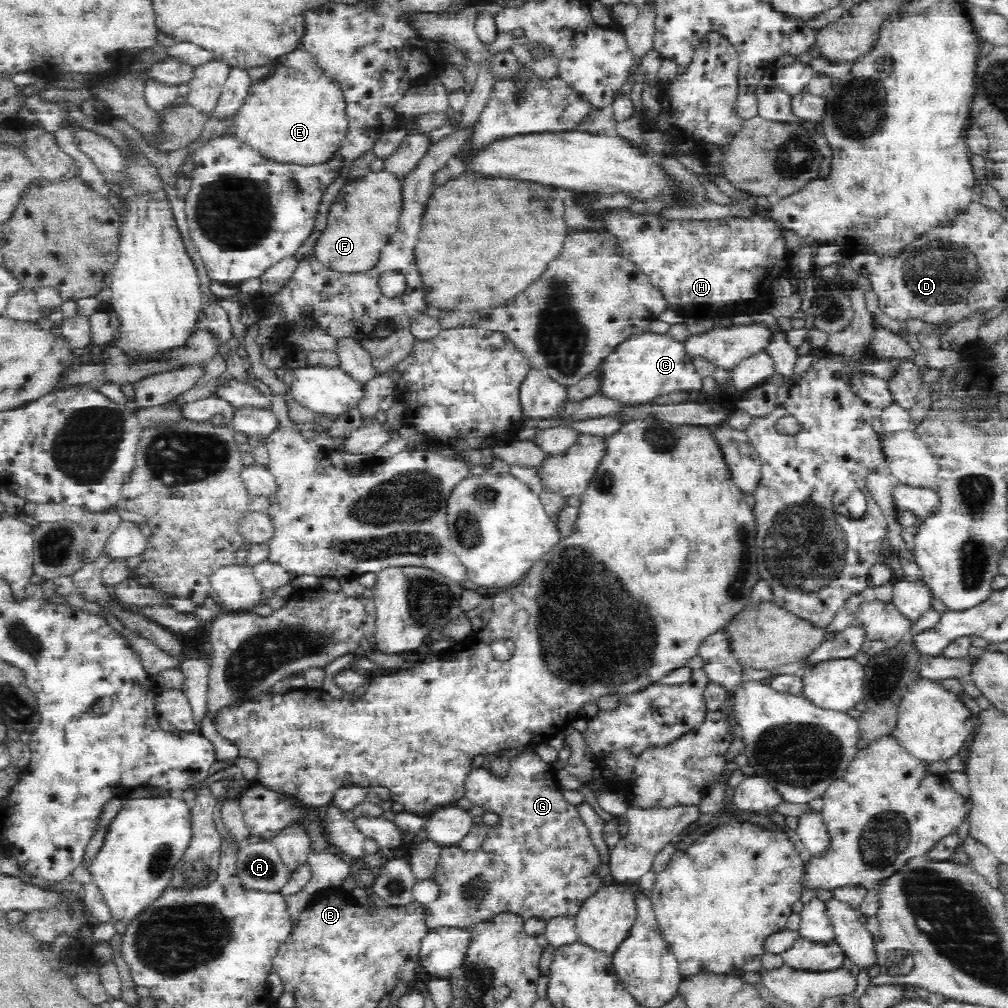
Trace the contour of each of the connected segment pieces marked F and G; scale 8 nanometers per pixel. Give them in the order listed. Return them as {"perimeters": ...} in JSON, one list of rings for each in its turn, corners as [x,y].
{"perimeters":[[[[386,169],[365,172],[345,184],[335,197],[327,215],[327,226],[316,240],[314,257],[325,267],[339,273],[372,269],[378,262],[380,251],[398,232],[401,212],[401,180]]],[[[533,750],[518,754],[511,752],[509,769],[504,775],[500,777],[482,767],[473,768],[464,786],[464,797],[472,802],[472,806],[482,808],[485,813],[496,814],[498,824],[489,827],[482,846],[475,851],[462,851],[457,846],[441,850],[438,866],[431,876],[439,886],[439,895],[434,902],[424,906],[429,931],[444,926],[469,930],[482,919],[504,913],[519,915],[524,920],[575,917],[581,902],[601,885],[600,879],[595,876],[601,861],[578,808],[566,801],[563,790],[556,783],[552,765],[546,764]]]]}

